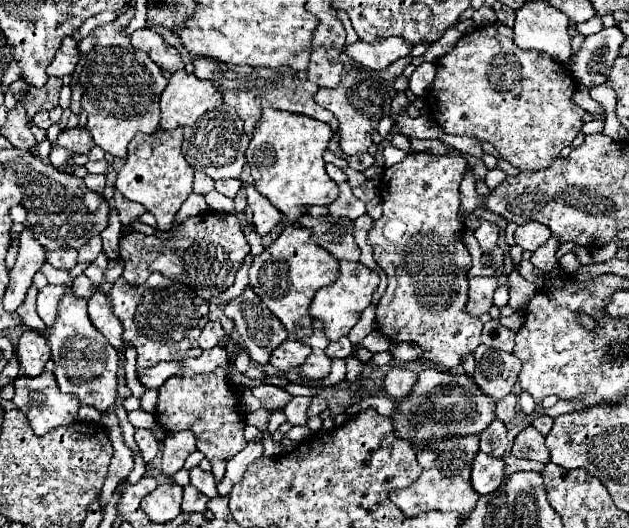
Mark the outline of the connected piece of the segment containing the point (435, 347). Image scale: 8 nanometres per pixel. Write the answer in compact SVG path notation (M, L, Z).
M409 153L401 163L385 167L381 173L381 205L383 205L383 215L381 219L377 219L371 227L371 235L369 235L369 243L373 245L373 253L375 253L375 261L377 265L385 271L387 275L387 289L383 293L383 297L377 303L377 313L375 313L375 323L377 329L389 337L391 341L409 341L415 343L417 347L421 347L425 351L425 355L419 355L417 361L429 361L435 367L441 367L441 371L451 371L453 367L457 367L465 355L473 353L479 345L481 345L481 329L483 323L479 321L479 317L471 317L465 309L467 305L467 273L471 269L471 257L469 251L463 245L463 233L465 233L465 225L459 221L459 185L463 181L463 175L467 173L467 161L459 155L447 155L447 157L435 157L431 153Z

